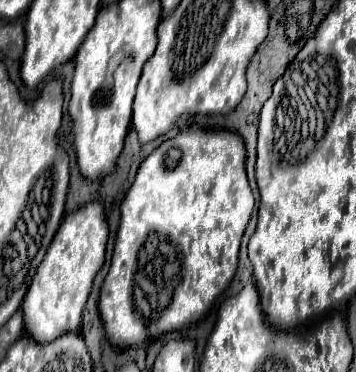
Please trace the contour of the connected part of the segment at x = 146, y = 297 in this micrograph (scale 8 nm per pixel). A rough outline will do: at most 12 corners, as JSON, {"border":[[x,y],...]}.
{"border":[[187,128],[121,204],[113,348],[207,316],[255,198],[243,138]]}

